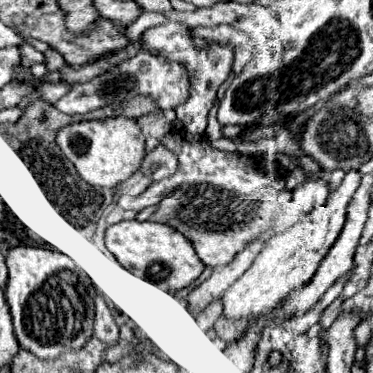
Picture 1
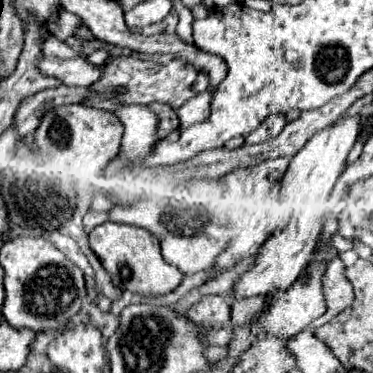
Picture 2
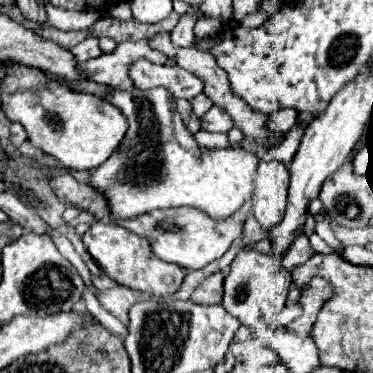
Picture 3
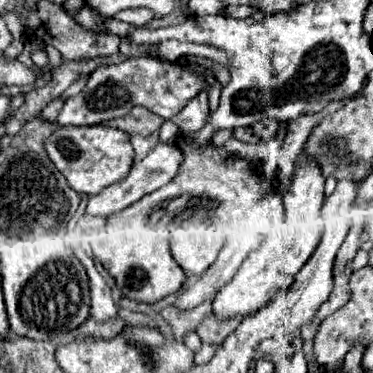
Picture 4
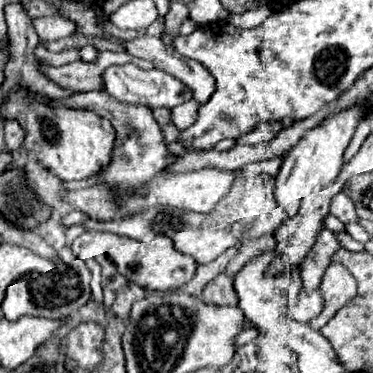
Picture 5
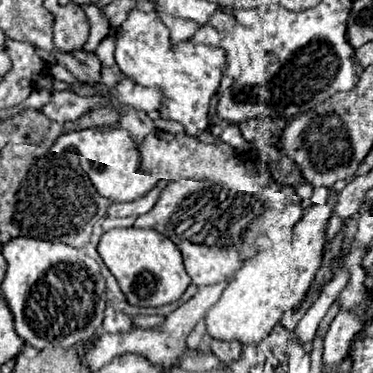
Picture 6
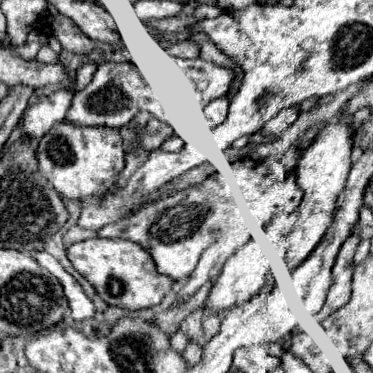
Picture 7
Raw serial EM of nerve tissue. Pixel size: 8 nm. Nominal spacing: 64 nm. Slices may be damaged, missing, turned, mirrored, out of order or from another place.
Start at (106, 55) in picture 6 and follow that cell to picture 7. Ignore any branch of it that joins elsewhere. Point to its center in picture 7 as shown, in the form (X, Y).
(325, 44)

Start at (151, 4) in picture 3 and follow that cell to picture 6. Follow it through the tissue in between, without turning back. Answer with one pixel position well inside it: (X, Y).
(189, 75)

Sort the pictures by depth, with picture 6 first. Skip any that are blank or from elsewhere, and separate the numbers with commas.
6, 1, 4, 7, 2, 5, 3

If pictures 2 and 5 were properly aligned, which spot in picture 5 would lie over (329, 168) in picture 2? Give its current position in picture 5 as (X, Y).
(322, 173)

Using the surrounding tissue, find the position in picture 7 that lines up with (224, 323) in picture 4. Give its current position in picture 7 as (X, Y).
(206, 329)

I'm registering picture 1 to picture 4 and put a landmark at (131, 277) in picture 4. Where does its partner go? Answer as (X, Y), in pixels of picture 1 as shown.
(150, 269)

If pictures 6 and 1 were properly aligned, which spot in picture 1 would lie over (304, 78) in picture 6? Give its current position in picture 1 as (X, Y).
(321, 62)

